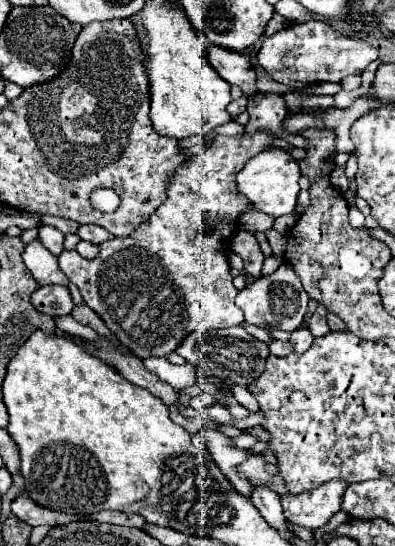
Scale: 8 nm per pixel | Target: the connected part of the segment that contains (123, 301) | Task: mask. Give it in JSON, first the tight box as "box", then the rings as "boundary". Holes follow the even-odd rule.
{"box":[58,131,278,359],"boundary":[[[270,131],[238,133],[238,135],[230,135],[230,137],[228,137],[228,135],[216,135],[216,139],[210,143],[210,147],[208,147],[204,153],[188,157],[182,165],[176,167],[174,175],[170,175],[170,177],[166,179],[166,195],[168,195],[166,201],[150,215],[150,219],[142,221],[130,235],[126,235],[126,237],[112,237],[112,239],[104,241],[104,243],[100,245],[100,253],[98,253],[94,259],[84,259],[84,257],[80,257],[76,251],[62,251],[62,253],[60,253],[58,261],[60,261],[62,273],[64,273],[74,285],[78,285],[78,289],[80,289],[80,293],[82,293],[86,305],[98,313],[98,317],[106,323],[106,327],[112,331],[112,335],[116,335],[118,341],[122,341],[122,345],[128,347],[136,357],[140,357],[140,359],[148,359],[148,357],[168,357],[168,355],[174,353],[174,349],[176,349],[190,333],[194,333],[194,331],[226,329],[226,327],[236,327],[236,325],[242,325],[242,323],[244,323],[242,311],[234,305],[234,297],[236,297],[238,289],[232,285],[232,279],[234,279],[234,277],[232,277],[232,273],[230,273],[230,265],[228,265],[228,257],[226,257],[226,247],[230,245],[232,233],[234,233],[236,227],[238,227],[240,215],[242,215],[246,209],[252,209],[254,203],[238,191],[236,175],[238,175],[238,171],[240,171],[254,155],[258,155],[260,151],[264,151],[274,139],[278,139],[278,137],[272,135]],[[206,211],[226,211],[226,213],[224,213],[224,215],[218,215],[218,217],[206,219],[206,215],[204,215]]]}

